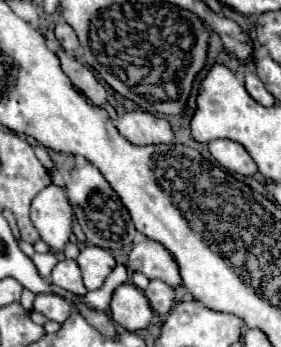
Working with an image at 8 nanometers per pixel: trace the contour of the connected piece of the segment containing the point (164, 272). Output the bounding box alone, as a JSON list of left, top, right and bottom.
[126,239,182,287]

